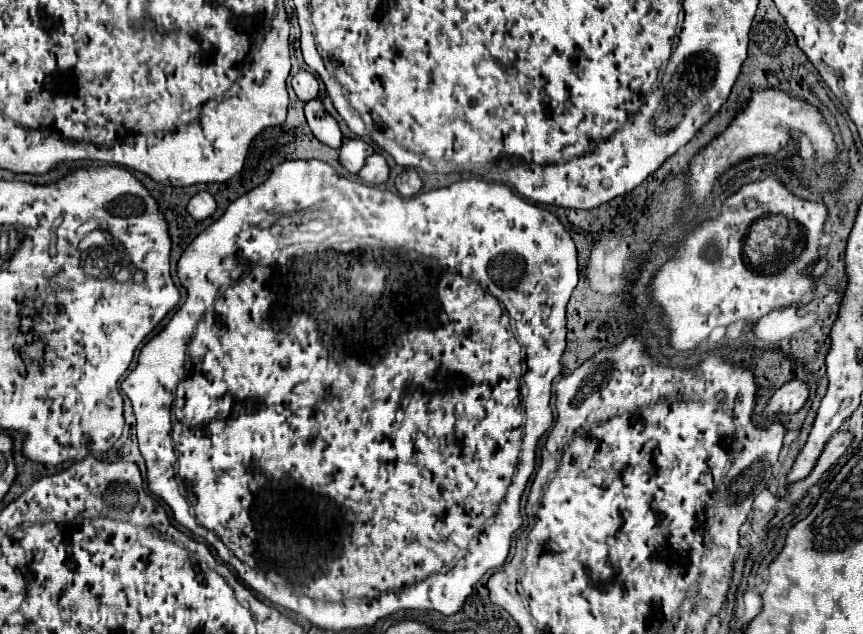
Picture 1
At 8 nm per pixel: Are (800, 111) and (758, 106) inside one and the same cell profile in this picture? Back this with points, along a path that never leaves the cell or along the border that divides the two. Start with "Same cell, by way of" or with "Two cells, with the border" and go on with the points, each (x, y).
Same cell, by way of (786, 119)

